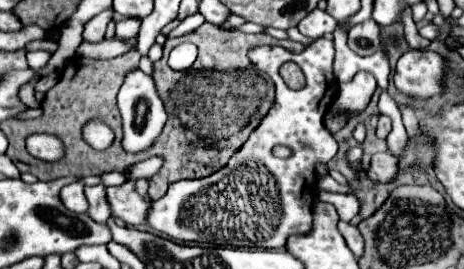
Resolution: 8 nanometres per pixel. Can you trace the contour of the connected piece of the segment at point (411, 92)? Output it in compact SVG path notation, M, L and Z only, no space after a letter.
M433 50L405 52L393 74L393 82L401 94L411 100L429 100L443 94L443 76L447 60Z

